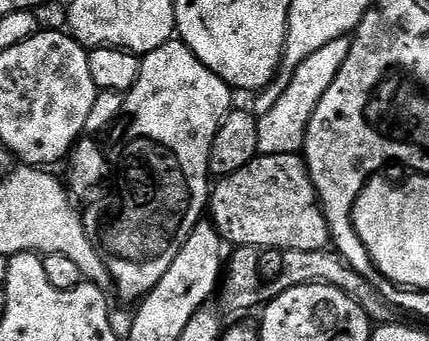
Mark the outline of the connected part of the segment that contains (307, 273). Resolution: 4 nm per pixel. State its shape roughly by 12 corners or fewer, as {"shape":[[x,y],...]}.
{"shape":[[238,246],[219,286],[226,315],[307,284],[339,288],[370,323],[394,307],[336,249]]}

